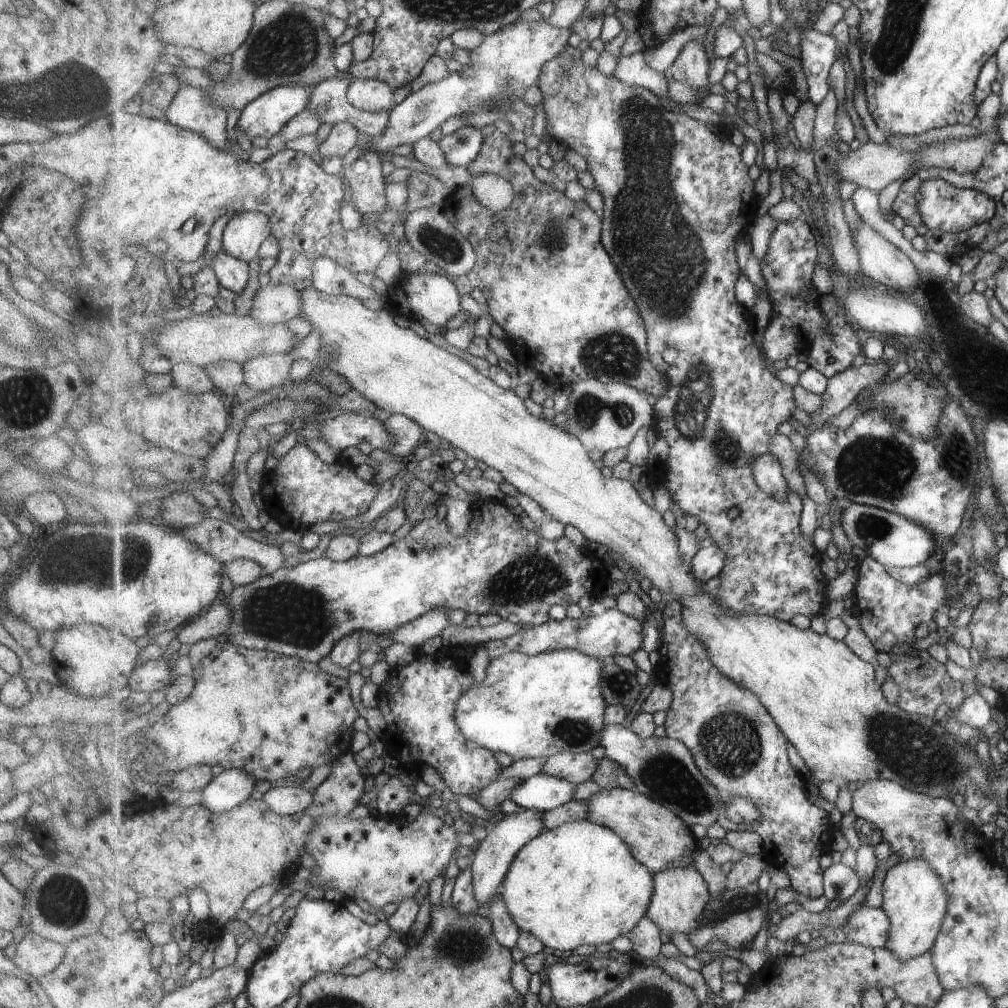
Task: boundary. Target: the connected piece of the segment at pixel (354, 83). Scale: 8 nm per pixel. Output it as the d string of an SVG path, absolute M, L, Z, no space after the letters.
M351 77L347 84L347 100L361 110L379 112L395 106L395 89L375 78Z

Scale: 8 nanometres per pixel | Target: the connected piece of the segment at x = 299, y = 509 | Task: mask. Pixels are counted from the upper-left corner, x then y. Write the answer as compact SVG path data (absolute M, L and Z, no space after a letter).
M297 442L285 456L269 463L262 481L261 497L264 504L263 513L267 517L273 520L276 519L285 529L303 532L310 529L317 522L341 523L343 520L357 518L357 516L365 514L373 506L377 494L379 494L379 486L357 478L355 465L349 460L338 459L332 464L327 464L305 443Z

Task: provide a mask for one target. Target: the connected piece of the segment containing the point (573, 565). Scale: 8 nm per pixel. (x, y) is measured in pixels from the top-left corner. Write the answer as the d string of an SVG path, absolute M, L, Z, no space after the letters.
M476 501L472 508L472 519L463 536L455 536L451 532L451 528L447 526L447 522L443 522L441 518L433 517L416 524L406 537L399 539L395 544L392 544L379 554L371 556L360 554L357 558L352 558L347 562L334 561L333 559L321 556L304 563L299 563L294 567L283 567L281 570L267 574L251 584L233 587L230 594L222 596L222 599L233 608L233 622L229 624L229 630L225 632L225 636L235 646L275 651L276 653L297 657L301 660L319 662L319 660L323 660L325 656L329 655L334 649L334 646L337 646L343 638L347 638L351 634L373 632L381 635L384 632L395 632L401 626L405 626L407 623L417 620L423 614L427 614L429 610L435 610L437 606L447 606L447 608L453 608L453 610L459 610L460 608L466 614L498 614L502 619L507 619L509 622L513 621L515 624L523 626L523 628L542 625L551 620L549 610L553 606L559 604L567 608L571 604L577 604L577 601L581 600L583 596L589 596L594 600L602 595L604 589L610 583L607 576L609 576L607 574L607 566L601 558L598 559L582 547L577 548L567 536L563 535L559 540L547 540L539 536L539 534L527 530L525 526L521 526L519 518L502 501Z

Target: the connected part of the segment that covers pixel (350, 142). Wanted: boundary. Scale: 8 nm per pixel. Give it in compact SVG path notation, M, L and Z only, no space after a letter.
M338 122L326 138L320 144L319 152L324 157L344 157L352 148L357 146L359 130L351 122Z

